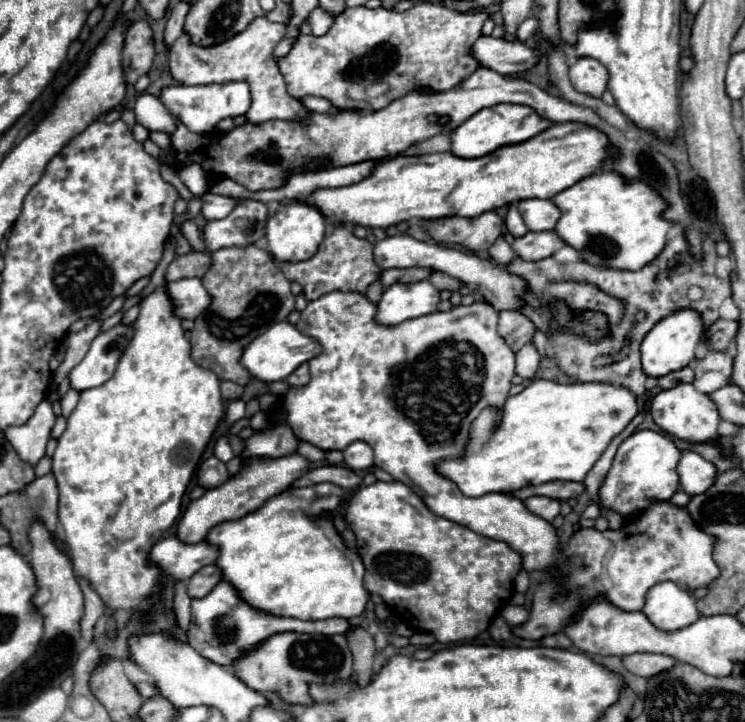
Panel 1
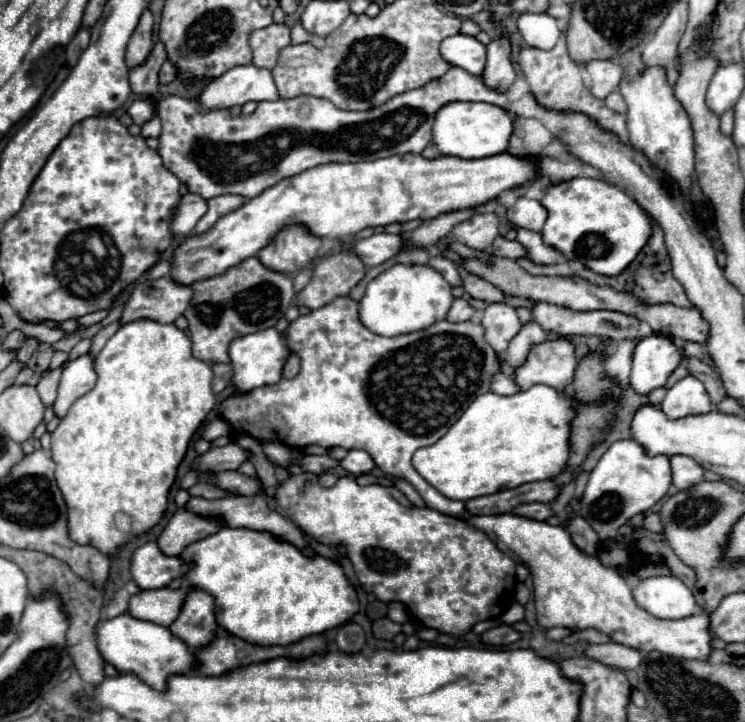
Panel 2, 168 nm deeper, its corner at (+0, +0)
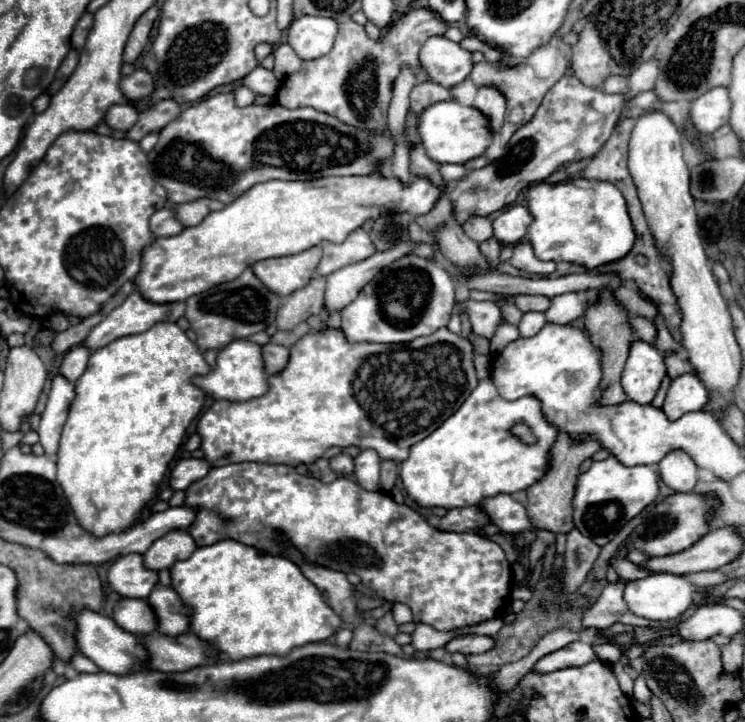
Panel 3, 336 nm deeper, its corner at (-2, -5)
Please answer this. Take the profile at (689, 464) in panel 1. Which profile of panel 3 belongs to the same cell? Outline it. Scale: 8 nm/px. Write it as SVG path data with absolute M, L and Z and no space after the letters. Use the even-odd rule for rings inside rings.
M670 452L660 464L658 464L660 478L666 486L670 486L674 492L692 492L692 488L698 482L698 468L694 460L682 452Z

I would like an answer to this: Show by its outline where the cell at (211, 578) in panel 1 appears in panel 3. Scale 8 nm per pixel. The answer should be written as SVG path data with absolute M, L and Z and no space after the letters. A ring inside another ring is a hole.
M122 598L116 608L112 618L116 624L132 634L146 636L156 632L156 614L154 608L140 598Z

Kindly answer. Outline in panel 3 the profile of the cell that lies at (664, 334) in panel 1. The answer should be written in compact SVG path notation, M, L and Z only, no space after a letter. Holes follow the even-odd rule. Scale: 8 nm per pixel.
M636 340L630 348L630 356L622 372L622 388L628 394L628 398L638 404L650 404L664 376L666 376L664 354L652 344Z

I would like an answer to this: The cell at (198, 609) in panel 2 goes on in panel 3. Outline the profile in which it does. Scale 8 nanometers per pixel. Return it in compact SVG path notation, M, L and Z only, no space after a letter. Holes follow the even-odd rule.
M156 586L152 596L148 596L156 618L158 618L158 632L166 636L180 636L190 630L190 616L192 610L180 600L180 596L172 588Z

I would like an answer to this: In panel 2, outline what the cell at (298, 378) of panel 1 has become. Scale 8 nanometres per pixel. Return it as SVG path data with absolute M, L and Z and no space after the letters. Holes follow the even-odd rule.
M290 353L288 359L286 359L286 363L284 363L284 371L282 371L282 375L290 379L290 377L294 377L298 371L300 371L300 359L298 359L294 353Z

